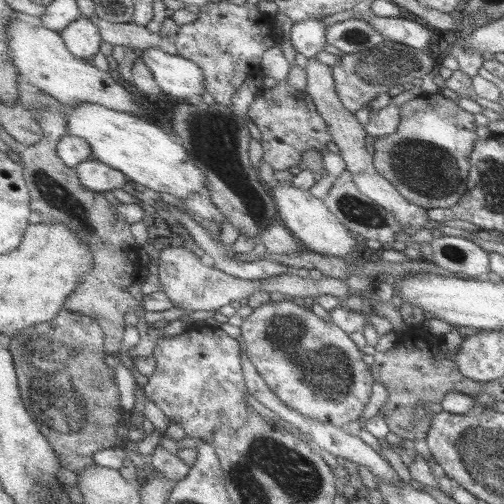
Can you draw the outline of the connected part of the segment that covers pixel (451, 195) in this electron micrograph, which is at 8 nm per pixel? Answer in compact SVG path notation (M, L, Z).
M428 93L422 96L417 96L415 99L408 101L402 105L402 120L399 127L399 130L394 135L388 135L388 137L380 137L380 139L375 140L375 166L378 169L378 172L382 174L385 178L388 178L392 182L398 191L412 204L422 206L428 210L432 208L451 208L455 205L461 203L463 198L466 195L466 192L469 191L469 186L466 184L468 182L468 176L470 171L470 153L473 152L474 144L477 143L477 127L475 124L474 115L470 112L466 112L460 104L458 104L458 98L452 99L444 96L444 94L438 93Z

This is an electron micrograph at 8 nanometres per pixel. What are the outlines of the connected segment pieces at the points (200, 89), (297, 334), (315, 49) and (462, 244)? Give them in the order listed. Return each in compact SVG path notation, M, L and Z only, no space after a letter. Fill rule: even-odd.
M159 47L143 51L142 57L155 72L163 94L190 102L197 102L201 94L206 94L204 71L196 61L169 54Z
M285 299L258 307L244 319L241 328L242 341L247 347L249 359L290 410L339 427L355 424L362 418L372 400L376 378L367 360L364 360L364 352L341 326L320 318L308 307L298 306L296 302Z
M318 19L295 23L291 33L294 49L313 59L328 46L328 29L329 26Z
M440 236L432 242L434 263L452 273L486 280L490 272L489 253L473 241L458 236Z

